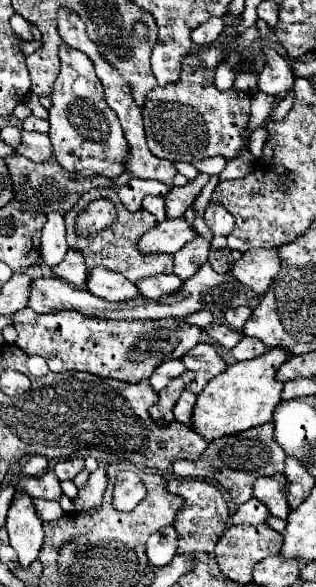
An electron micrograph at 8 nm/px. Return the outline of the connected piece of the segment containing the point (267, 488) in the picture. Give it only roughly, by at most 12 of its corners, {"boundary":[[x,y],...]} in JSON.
{"boundary":[[284,474],[256,480],[254,498],[272,516],[290,514]]}

